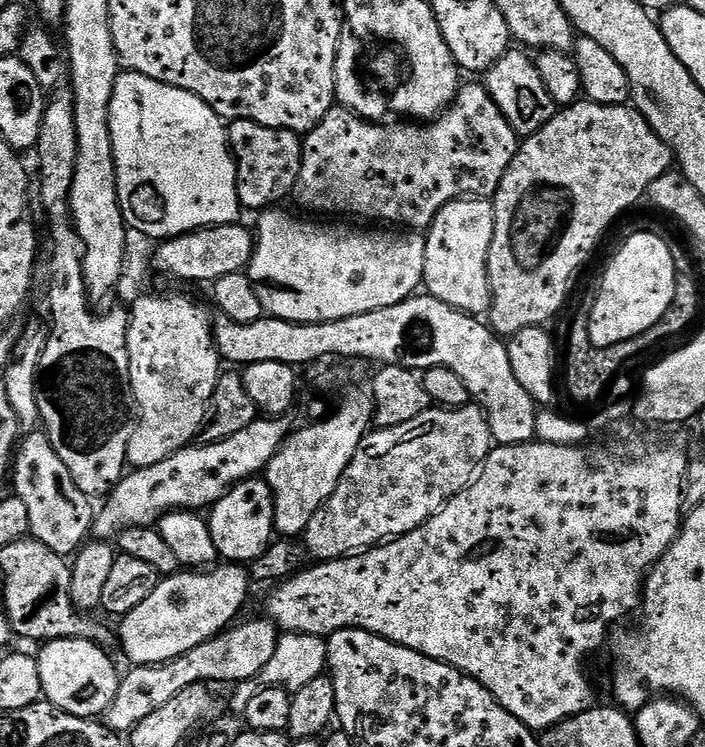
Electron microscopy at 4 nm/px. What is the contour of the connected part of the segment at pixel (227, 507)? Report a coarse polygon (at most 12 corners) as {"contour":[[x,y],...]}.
{"contour":[[267,479],[233,484],[207,521],[217,557],[251,562],[273,543]]}

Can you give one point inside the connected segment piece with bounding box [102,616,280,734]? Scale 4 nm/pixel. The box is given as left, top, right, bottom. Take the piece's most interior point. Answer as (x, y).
(237, 654)

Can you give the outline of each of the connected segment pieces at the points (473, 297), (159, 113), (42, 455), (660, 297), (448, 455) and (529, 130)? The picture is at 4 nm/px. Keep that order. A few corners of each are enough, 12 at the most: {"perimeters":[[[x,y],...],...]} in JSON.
{"perimeters":[[[452,200],[427,229],[423,287],[467,316],[492,307],[494,206]],[[121,71],[110,98],[133,233],[234,224],[226,124],[181,88]],[[47,432],[19,441],[14,495],[31,539],[65,558],[84,547],[93,501]],[[636,232],[586,316],[594,348],[654,326],[674,302],[673,245]],[[475,402],[369,431],[302,537],[316,562],[420,528],[493,447]],[[509,50],[482,83],[517,137],[558,105],[527,51]]]}

